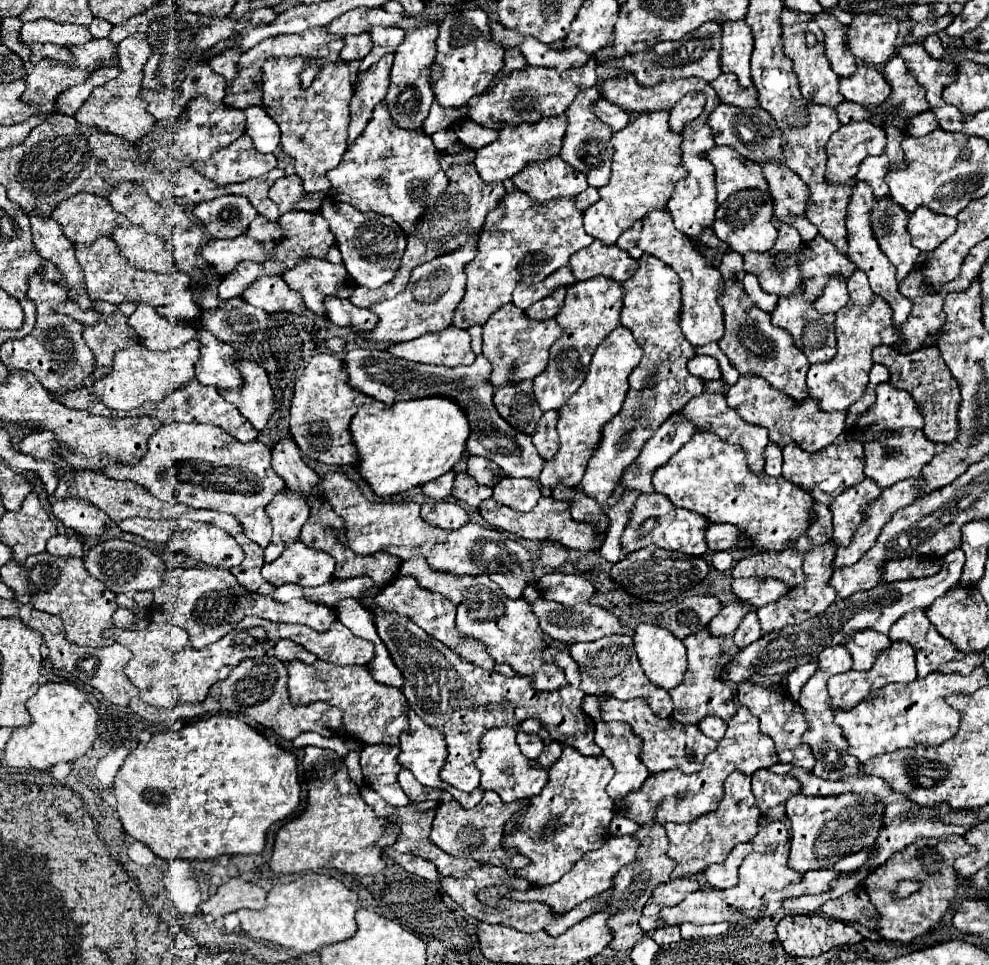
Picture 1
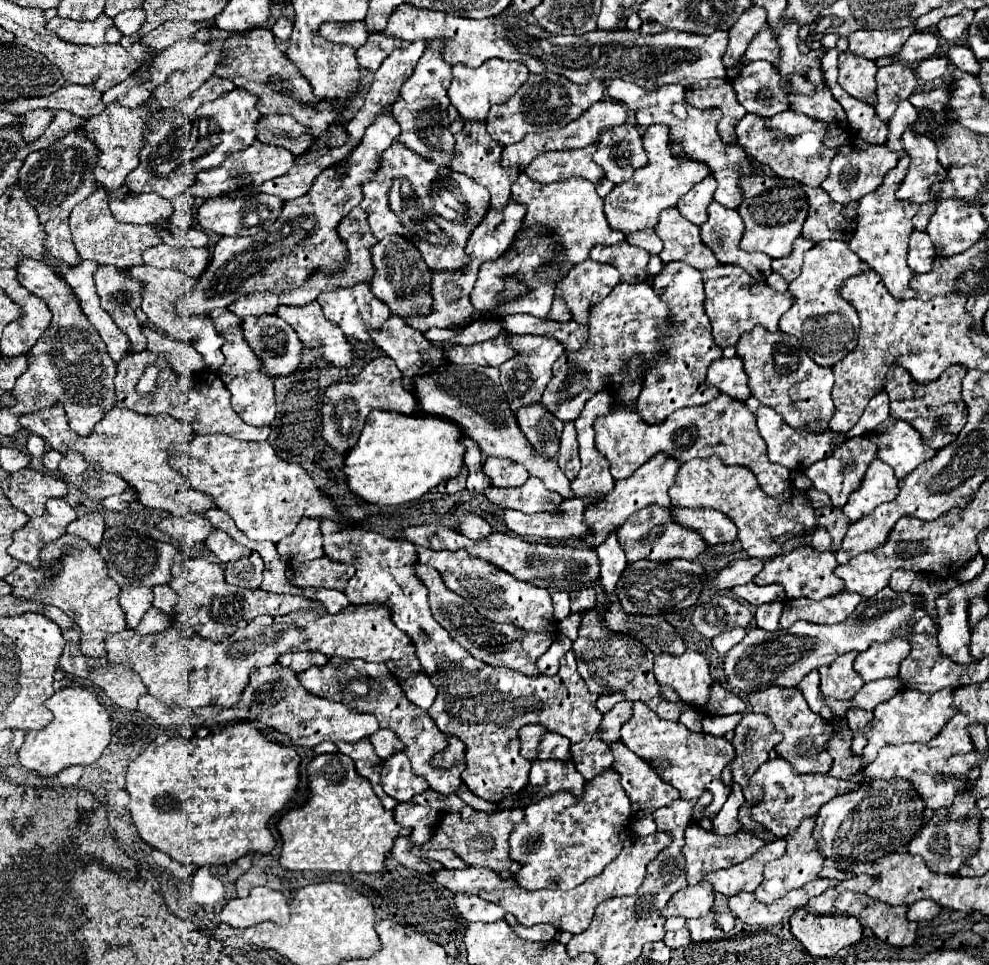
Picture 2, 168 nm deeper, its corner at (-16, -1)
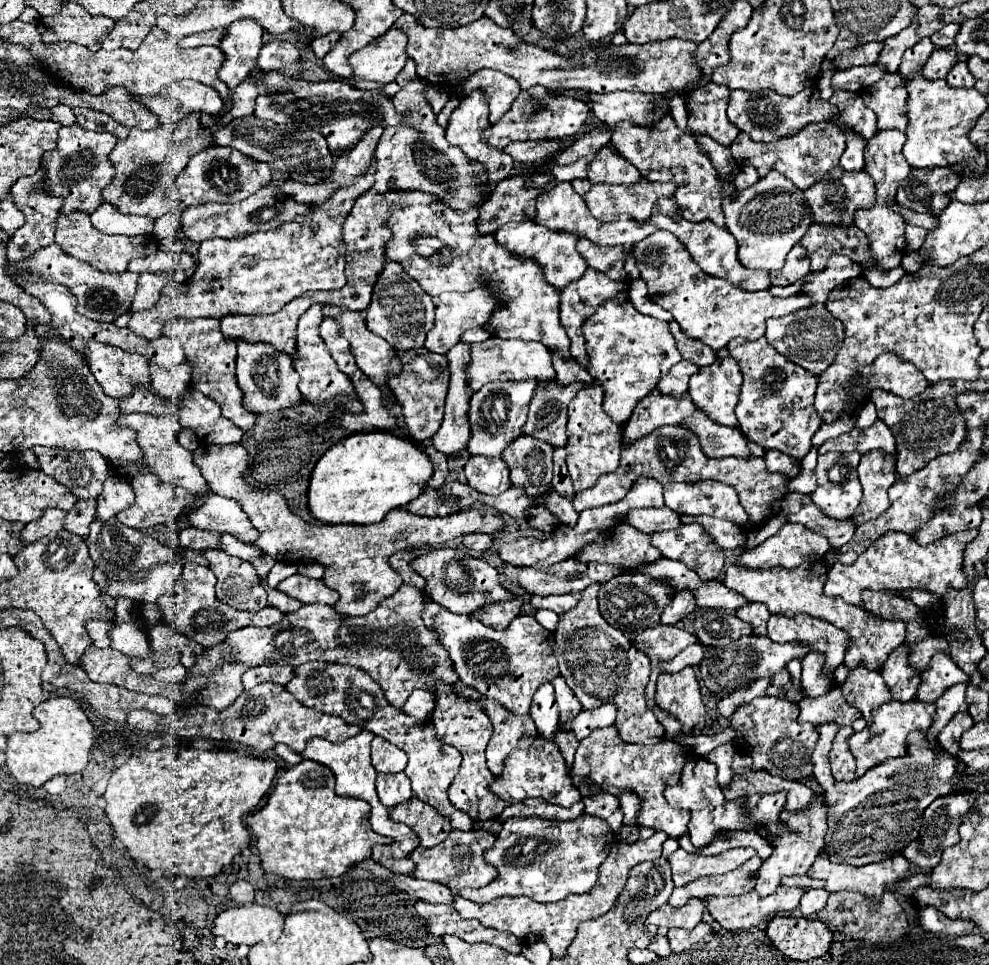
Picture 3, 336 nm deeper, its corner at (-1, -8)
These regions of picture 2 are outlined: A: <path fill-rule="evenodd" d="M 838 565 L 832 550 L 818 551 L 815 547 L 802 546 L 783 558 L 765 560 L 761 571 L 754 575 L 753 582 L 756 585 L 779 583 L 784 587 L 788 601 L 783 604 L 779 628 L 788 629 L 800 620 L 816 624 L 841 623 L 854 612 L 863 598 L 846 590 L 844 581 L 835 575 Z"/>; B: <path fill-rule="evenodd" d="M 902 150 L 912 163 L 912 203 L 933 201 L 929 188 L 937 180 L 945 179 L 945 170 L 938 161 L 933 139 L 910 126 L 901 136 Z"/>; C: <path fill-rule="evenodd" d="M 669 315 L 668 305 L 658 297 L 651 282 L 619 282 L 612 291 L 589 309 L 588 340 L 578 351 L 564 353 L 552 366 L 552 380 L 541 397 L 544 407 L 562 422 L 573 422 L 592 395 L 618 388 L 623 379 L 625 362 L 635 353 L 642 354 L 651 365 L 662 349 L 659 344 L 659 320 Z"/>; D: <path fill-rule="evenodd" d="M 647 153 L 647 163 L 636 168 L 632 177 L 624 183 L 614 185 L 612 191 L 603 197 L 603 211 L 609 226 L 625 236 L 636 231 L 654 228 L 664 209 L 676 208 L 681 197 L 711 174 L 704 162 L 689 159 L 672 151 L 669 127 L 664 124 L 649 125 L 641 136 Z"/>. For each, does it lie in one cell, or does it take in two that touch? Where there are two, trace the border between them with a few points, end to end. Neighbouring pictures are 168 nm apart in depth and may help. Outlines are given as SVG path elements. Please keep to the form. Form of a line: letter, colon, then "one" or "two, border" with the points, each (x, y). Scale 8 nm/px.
A: two, border (844, 589), (819, 599), (812, 599), (807, 596), (788, 599)
B: one
C: one
D: one

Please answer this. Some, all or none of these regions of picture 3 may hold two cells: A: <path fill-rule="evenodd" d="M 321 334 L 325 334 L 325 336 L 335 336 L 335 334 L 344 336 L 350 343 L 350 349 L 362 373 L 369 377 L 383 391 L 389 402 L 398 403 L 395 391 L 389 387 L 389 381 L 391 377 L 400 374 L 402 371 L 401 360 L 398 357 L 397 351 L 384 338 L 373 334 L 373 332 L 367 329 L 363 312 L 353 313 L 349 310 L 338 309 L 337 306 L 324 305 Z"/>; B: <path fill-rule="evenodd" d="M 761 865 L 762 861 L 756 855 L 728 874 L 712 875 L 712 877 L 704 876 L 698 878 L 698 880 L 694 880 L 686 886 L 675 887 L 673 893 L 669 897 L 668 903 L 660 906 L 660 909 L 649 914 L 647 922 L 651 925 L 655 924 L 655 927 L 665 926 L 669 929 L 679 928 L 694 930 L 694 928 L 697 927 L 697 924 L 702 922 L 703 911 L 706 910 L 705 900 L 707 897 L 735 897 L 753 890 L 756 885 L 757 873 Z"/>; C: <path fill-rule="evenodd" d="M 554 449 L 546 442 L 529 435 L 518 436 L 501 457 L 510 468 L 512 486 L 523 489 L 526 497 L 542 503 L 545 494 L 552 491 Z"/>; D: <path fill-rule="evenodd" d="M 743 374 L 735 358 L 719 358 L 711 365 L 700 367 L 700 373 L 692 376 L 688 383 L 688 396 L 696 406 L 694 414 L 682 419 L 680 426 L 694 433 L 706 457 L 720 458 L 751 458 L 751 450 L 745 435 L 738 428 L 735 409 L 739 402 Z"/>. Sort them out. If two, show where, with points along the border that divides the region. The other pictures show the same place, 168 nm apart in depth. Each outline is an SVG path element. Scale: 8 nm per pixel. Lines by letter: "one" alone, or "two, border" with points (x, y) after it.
A: two, border (324, 317), (333, 317), (339, 323), (341, 334)
B: two, border (704, 901), (692, 897), (679, 906), (673, 906), (668, 903)
C: one
D: two, border (696, 407), (698, 406), (718, 423), (737, 427)

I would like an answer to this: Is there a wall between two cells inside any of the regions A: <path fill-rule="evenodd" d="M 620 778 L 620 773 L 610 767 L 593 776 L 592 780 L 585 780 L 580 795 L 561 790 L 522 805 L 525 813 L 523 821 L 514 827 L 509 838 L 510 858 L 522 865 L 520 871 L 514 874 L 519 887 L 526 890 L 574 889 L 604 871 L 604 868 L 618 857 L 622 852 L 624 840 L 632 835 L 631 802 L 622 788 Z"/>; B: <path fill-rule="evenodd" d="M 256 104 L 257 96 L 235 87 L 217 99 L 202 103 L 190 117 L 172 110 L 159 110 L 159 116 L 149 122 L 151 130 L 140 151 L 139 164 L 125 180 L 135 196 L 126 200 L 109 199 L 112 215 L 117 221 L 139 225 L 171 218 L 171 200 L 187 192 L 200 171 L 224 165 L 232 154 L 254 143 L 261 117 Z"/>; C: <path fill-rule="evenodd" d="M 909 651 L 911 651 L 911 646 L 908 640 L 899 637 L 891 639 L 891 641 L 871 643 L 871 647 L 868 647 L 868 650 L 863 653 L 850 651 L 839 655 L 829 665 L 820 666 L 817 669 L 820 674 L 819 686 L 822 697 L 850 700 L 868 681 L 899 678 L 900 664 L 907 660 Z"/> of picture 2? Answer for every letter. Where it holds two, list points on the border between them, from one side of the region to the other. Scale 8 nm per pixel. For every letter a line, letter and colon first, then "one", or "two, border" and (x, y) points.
A: one
B: two, border (135, 194), (157, 192), (170, 200)
C: two, border (859, 653), (854, 659), (853, 667), (865, 682)

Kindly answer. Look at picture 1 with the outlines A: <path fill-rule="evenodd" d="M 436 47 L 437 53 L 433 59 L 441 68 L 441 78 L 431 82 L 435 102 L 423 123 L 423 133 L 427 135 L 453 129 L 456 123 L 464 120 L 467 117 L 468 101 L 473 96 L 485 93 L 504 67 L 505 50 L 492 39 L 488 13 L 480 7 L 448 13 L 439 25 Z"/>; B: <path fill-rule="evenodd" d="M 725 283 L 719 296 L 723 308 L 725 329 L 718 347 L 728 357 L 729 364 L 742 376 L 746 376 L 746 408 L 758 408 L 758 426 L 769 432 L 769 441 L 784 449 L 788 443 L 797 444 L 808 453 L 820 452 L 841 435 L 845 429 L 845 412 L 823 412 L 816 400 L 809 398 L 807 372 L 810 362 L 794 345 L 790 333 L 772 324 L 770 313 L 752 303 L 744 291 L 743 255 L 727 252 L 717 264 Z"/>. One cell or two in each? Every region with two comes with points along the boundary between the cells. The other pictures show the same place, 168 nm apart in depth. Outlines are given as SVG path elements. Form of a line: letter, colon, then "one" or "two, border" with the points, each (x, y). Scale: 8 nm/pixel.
A: two, border (435, 101), (444, 107), (466, 106)
B: two, border (755, 375), (758, 375), (769, 385), (779, 389), (794, 401), (808, 398)

